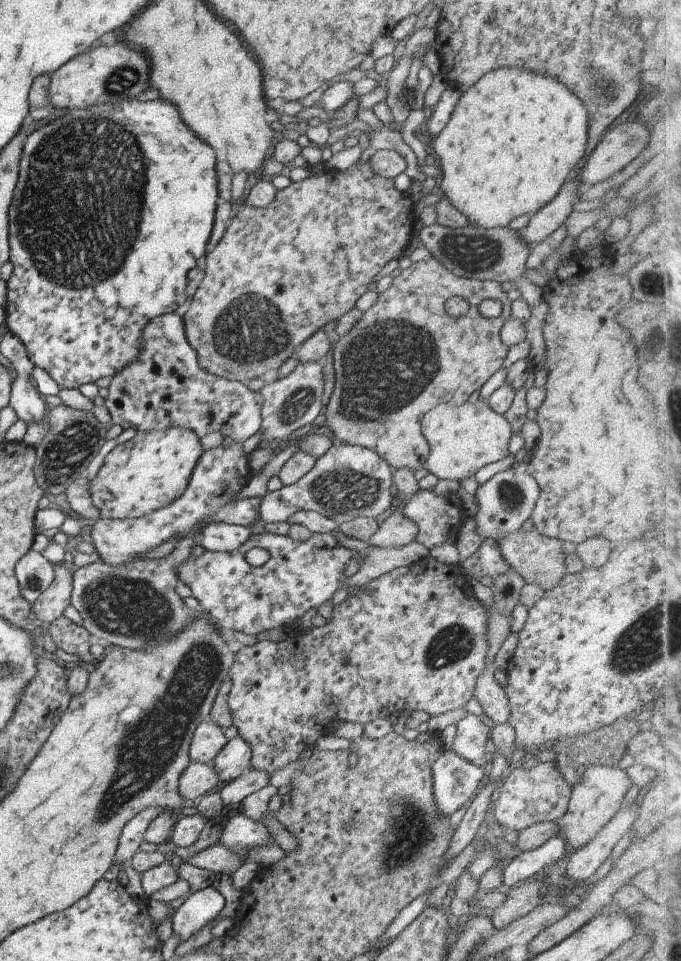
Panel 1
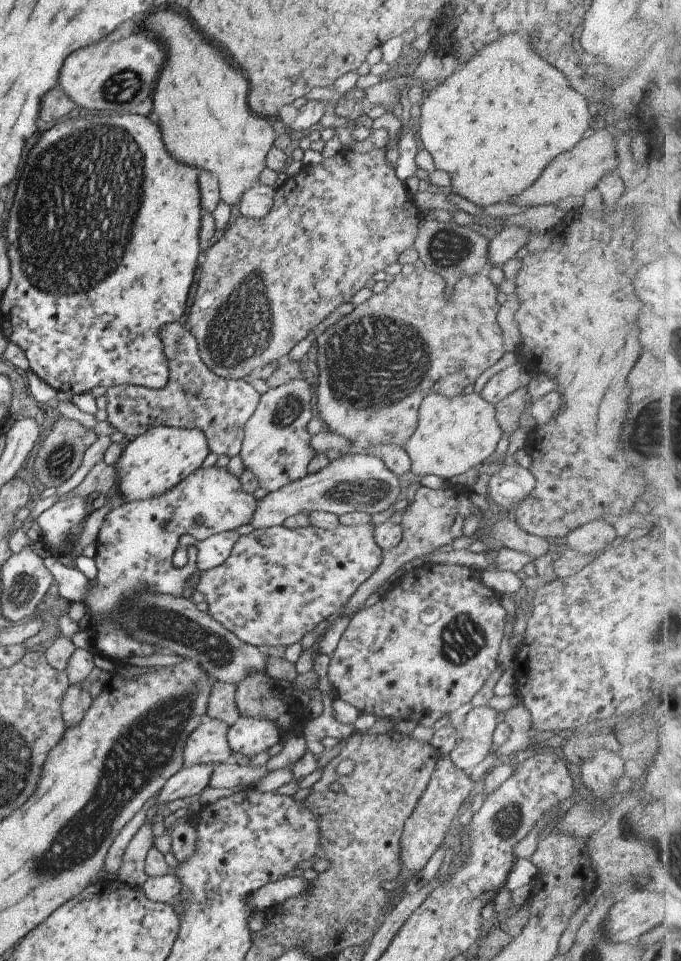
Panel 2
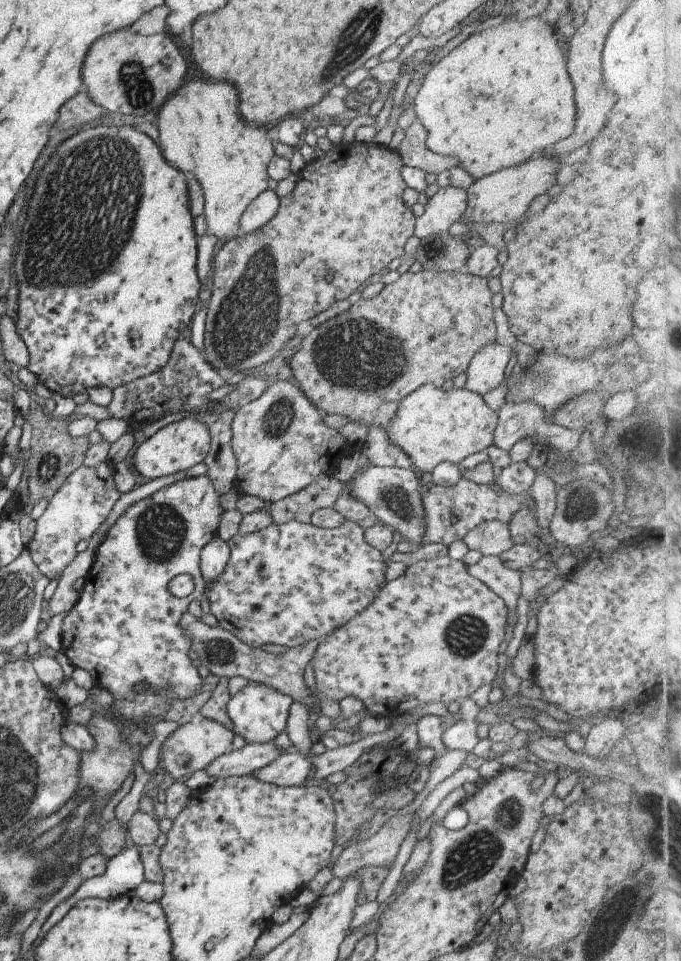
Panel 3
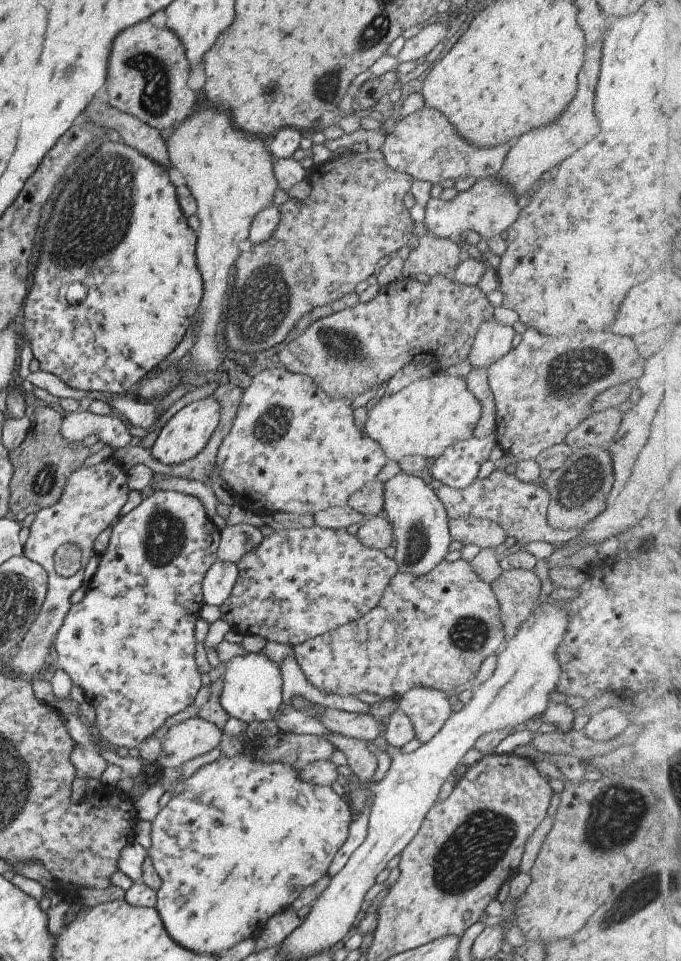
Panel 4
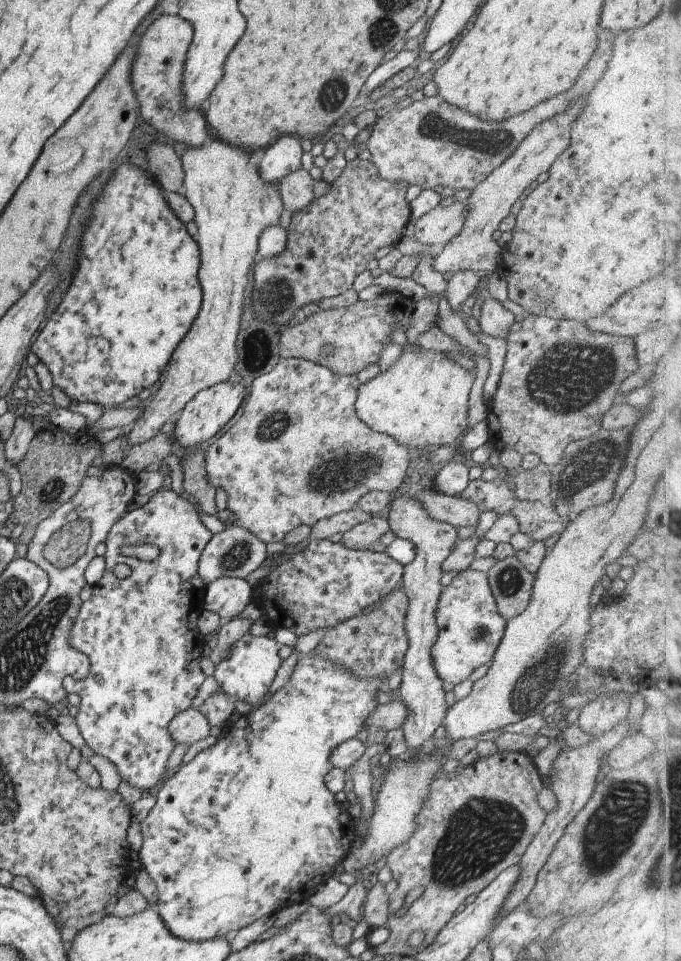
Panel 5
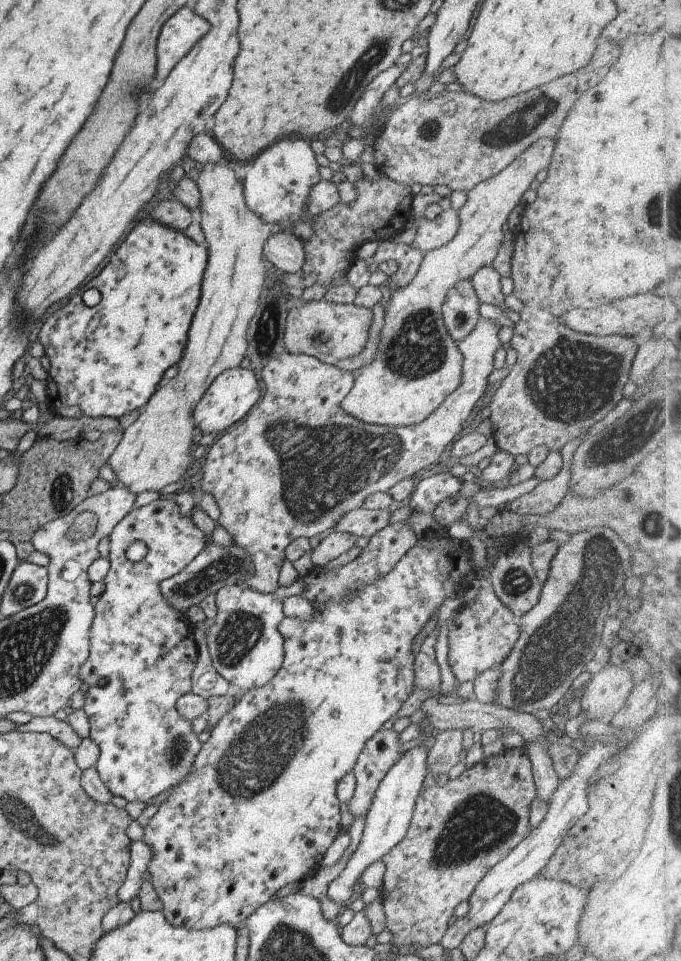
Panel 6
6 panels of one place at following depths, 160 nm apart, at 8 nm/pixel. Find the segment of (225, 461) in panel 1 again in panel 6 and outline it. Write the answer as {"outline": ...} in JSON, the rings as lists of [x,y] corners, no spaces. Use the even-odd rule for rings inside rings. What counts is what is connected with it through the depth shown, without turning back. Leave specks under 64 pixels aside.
{"outline":[[[171,496],[158,497],[142,507],[130,510],[117,524],[114,529],[108,534],[109,550],[108,558],[109,569],[104,577],[105,589],[98,596],[96,603],[93,605],[94,617],[89,627],[89,652],[83,666],[78,670],[77,676],[84,689],[84,703],[82,705],[83,712],[89,723],[88,738],[93,741],[93,744],[98,748],[98,759],[94,764],[97,774],[104,782],[104,785],[110,790],[112,795],[117,795],[125,798],[128,801],[141,801],[144,804],[149,802],[157,802],[161,799],[165,792],[171,790],[182,778],[185,778],[190,764],[193,762],[195,755],[199,752],[202,745],[197,741],[194,732],[190,729],[190,720],[183,718],[176,711],[176,700],[187,694],[191,690],[190,676],[197,660],[196,644],[193,638],[192,625],[187,620],[187,617],[181,612],[173,612],[168,606],[168,600],[161,594],[159,585],[160,582],[176,575],[182,568],[185,568],[206,545],[206,536],[201,532],[195,523],[190,519],[189,515],[183,516],[180,513],[178,504]],[[133,542],[143,542],[147,548],[147,552],[138,562],[129,562],[125,557],[125,550],[129,544]]]}

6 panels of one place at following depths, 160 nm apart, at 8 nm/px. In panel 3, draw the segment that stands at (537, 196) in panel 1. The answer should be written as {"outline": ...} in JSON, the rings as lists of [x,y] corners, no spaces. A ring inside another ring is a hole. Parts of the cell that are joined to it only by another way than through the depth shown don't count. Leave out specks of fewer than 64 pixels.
{"outline":[[[527,15],[521,16],[518,20],[500,21],[496,26],[485,28],[463,40],[427,71],[417,96],[414,98],[413,109],[416,121],[425,129],[426,147],[439,156],[456,159],[455,166],[466,170],[471,178],[476,181],[495,171],[507,167],[516,167],[529,160],[529,156],[536,156],[537,152],[549,148],[553,143],[560,141],[561,138],[567,138],[574,127],[575,106],[573,106],[573,86],[571,86],[571,80],[565,72],[565,56],[561,54],[561,42],[563,40],[555,36],[555,28],[549,27],[539,17],[528,17]]]}

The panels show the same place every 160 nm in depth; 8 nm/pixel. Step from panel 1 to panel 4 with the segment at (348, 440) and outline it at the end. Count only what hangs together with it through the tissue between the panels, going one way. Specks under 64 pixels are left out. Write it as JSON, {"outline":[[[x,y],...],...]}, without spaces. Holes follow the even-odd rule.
{"outline":[[[401,274],[389,284],[380,284],[375,298],[344,308],[313,321],[299,336],[277,353],[277,362],[289,372],[309,377],[329,398],[352,399],[365,390],[386,382],[405,364],[447,368],[468,356],[480,324],[492,318],[494,308],[477,285],[467,286],[454,281],[451,274],[431,275],[427,282]]]}

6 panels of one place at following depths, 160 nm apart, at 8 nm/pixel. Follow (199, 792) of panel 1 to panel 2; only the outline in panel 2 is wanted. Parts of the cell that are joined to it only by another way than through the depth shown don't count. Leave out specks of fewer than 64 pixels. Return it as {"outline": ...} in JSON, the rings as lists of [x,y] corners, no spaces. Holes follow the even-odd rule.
{"outline":[[[232,760],[217,763],[213,766],[208,778],[208,786],[211,788],[235,788],[241,784],[253,787],[258,778],[265,776],[264,766],[251,768],[240,766]]]}

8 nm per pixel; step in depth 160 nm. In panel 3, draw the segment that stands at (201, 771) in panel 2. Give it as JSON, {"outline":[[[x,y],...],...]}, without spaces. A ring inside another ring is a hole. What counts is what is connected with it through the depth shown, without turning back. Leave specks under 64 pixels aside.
{"outline":[[[271,741],[258,744],[246,744],[238,750],[229,751],[214,758],[204,769],[211,778],[220,779],[227,777],[243,777],[249,774],[252,770],[261,768],[269,764],[275,757],[281,753],[273,746]]]}

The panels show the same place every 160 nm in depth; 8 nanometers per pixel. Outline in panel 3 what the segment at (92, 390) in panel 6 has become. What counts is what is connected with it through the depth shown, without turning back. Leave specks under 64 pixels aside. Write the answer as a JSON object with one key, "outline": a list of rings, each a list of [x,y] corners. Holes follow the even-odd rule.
{"outline":[[[100,122],[85,125],[57,146],[57,150],[51,154],[51,158],[45,162],[45,166],[35,178],[33,194],[27,202],[17,254],[12,258],[11,268],[17,284],[18,300],[14,327],[28,352],[26,367],[29,372],[33,372],[39,383],[45,384],[53,393],[72,397],[74,394],[88,392],[93,387],[110,391],[132,380],[153,374],[165,366],[174,340],[179,338],[179,333],[189,324],[195,312],[193,302],[197,300],[197,290],[199,290],[199,280],[195,272],[195,232],[187,206],[187,191],[183,174],[161,158],[155,142],[151,142],[145,134],[133,130],[129,125],[114,127],[105,126]]]}

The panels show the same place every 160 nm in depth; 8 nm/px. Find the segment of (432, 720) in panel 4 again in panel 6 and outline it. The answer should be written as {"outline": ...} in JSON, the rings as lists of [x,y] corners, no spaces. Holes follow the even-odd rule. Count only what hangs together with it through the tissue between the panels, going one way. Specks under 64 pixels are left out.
{"outline":[[[422,744],[403,751],[400,754],[401,757],[389,767],[387,774],[379,781],[370,807],[366,812],[358,847],[354,850],[343,871],[327,886],[327,898],[338,906],[348,898],[354,897],[351,886],[355,883],[358,884],[357,879],[359,880],[363,870],[369,864],[380,860],[393,845],[396,845],[403,838],[412,815],[415,799],[420,793],[421,786],[423,786],[423,780],[425,780],[427,753]]]}

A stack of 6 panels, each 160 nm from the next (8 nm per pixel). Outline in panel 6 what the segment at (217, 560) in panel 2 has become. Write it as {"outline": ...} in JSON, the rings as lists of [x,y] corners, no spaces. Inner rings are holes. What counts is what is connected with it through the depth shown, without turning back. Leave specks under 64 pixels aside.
{"outline":[[[302,580],[294,581],[288,587],[277,585],[273,592],[258,593],[249,586],[241,584],[222,586],[215,593],[215,612],[216,615],[206,624],[206,645],[208,646],[208,655],[215,669],[215,672],[222,676],[228,684],[234,684],[237,690],[245,691],[259,688],[267,684],[273,675],[279,670],[282,663],[283,639],[277,630],[277,623],[284,617],[281,613],[281,604],[288,596],[293,596],[300,592]]]}

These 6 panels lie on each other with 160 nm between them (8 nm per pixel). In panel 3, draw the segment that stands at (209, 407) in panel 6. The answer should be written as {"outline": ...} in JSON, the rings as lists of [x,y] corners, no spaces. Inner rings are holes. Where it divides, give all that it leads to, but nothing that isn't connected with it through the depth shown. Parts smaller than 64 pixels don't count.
{"outline":[[[184,417],[176,422],[171,422],[159,428],[135,447],[131,459],[132,471],[139,472],[147,480],[153,480],[187,470],[187,468],[203,462],[210,447],[210,440],[207,427],[193,417]]]}

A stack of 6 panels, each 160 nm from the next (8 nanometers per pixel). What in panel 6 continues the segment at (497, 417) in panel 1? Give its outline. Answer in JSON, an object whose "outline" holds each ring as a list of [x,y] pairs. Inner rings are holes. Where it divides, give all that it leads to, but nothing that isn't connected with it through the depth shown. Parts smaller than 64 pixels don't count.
{"outline":[[[538,138],[505,168],[478,182],[466,192],[466,201],[457,211],[458,229],[455,236],[443,246],[424,253],[418,270],[409,284],[390,296],[389,308],[379,334],[380,341],[375,359],[368,366],[352,371],[354,378],[352,387],[340,402],[345,412],[370,425],[386,427],[416,425],[427,418],[441,404],[441,401],[459,386],[462,379],[462,354],[445,328],[440,311],[441,303],[447,290],[457,281],[471,278],[479,269],[490,266],[493,262],[497,248],[503,240],[503,222],[506,221],[511,209],[519,203],[523,192],[529,188],[535,174],[548,169],[554,151],[554,142],[555,138]]]}

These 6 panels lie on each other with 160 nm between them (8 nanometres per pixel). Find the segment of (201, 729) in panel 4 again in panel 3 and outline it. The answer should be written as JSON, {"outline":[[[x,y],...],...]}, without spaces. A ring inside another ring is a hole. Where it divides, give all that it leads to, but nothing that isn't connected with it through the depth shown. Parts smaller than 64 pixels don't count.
{"outline":[[[203,717],[192,718],[189,722],[179,725],[163,742],[161,748],[162,774],[173,778],[188,778],[204,769],[214,758],[231,751],[233,732],[220,722]]]}

